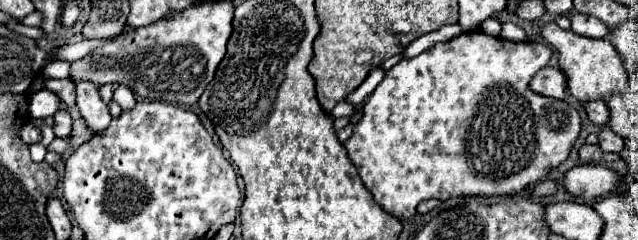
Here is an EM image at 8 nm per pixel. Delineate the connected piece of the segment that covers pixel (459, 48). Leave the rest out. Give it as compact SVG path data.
M464 32L458 38L450 40L450 42L442 42L432 46L430 50L422 52L416 58L404 58L400 60L394 68L386 70L384 80L376 86L376 90L372 92L372 96L366 100L364 104L364 116L362 120L354 126L354 134L348 142L344 142L350 160L354 162L354 166L358 168L358 174L364 182L364 186L372 192L374 200L390 214L398 216L398 218L408 218L412 220L416 214L416 206L424 200L436 198L436 200L450 200L450 198L470 198L470 196L478 196L478 198L500 198L500 196L508 196L508 194L516 194L524 188L528 188L530 184L534 184L536 180L544 178L552 168L556 168L560 162L564 162L580 134L582 128L582 120L580 114L574 106L570 106L564 100L552 100L552 98L544 98L540 94L534 94L528 88L528 80L532 80L532 76L544 68L548 64L552 56L552 50L546 44L540 42L510 42L504 38L494 38L488 36L484 32Z

